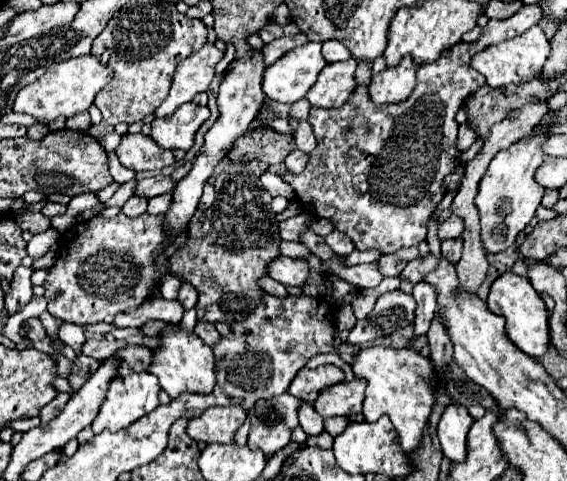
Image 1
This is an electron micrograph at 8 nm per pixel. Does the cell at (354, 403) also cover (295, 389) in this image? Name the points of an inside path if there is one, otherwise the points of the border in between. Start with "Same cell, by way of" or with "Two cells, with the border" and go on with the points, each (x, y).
Two cells, with the border (313, 404), (324, 389), (345, 381)

